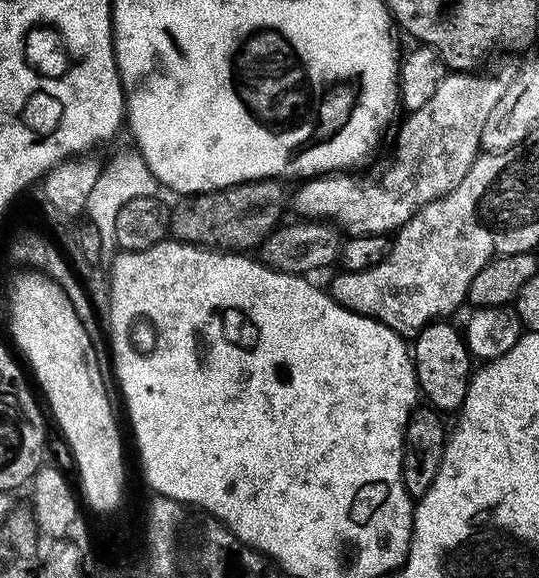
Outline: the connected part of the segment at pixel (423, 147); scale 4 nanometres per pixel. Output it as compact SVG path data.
M454 71L447 75L424 107L411 112L406 118L406 126L398 137L398 155L394 166L380 181L361 181L358 177L350 177L349 172L338 171L333 175L311 177L303 180L296 193L288 197L289 208L294 208L293 216L308 221L328 221L343 234L355 237L365 233L393 234L412 216L421 205L427 205L442 194L452 191L464 175L472 167L472 163L480 156L484 123L488 123L488 115L492 115L492 107L500 103L500 95L504 95L507 82L489 81L486 77L477 77L474 71Z

